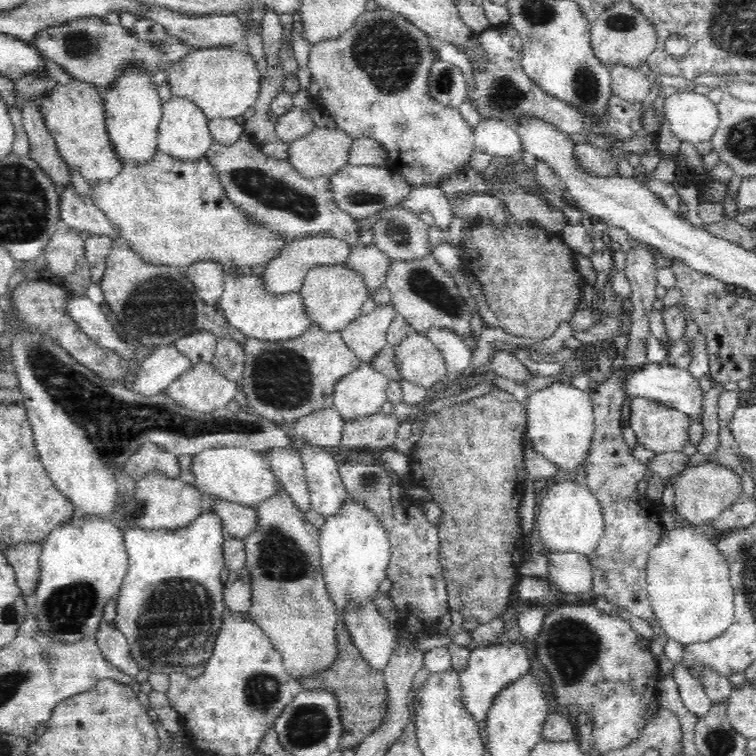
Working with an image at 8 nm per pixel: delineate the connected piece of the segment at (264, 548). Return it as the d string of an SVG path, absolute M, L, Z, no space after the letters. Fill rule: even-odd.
M274 478L273 488L275 489L271 495L256 504L261 519L258 532L254 532L245 539L246 567L252 571L251 600L248 611L250 618L264 629L268 638L272 640L273 647L282 656L281 664L285 674L301 685L302 680L328 670L338 660L340 645L336 638L336 626L340 620L339 610L324 580L319 529L307 523L304 515L296 511L291 496L280 480Z

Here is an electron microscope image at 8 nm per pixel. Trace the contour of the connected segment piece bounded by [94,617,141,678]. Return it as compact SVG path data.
M102 617L98 621L94 635L107 660L124 669L124 672L134 678L138 671L141 670L141 666L138 661L133 659L130 643L124 631L120 629L118 621L116 619L106 620L106 618Z

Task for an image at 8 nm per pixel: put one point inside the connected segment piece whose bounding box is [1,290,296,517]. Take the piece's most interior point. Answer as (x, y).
(83, 428)

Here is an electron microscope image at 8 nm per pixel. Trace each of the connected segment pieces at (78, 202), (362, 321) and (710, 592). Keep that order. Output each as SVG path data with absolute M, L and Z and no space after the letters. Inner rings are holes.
M71 181L61 190L59 207L63 227L78 233L86 232L90 236L106 234L117 237L117 232L94 206L91 196L78 191Z
M390 304L376 307L366 315L360 315L341 328L344 341L348 343L362 362L369 362L372 355L388 345L388 325L396 309Z
M681 522L675 529L663 531L660 540L645 558L645 575L653 615L669 639L683 645L706 642L720 636L732 624L733 594L729 570L730 567L714 539L706 533L706 527Z

